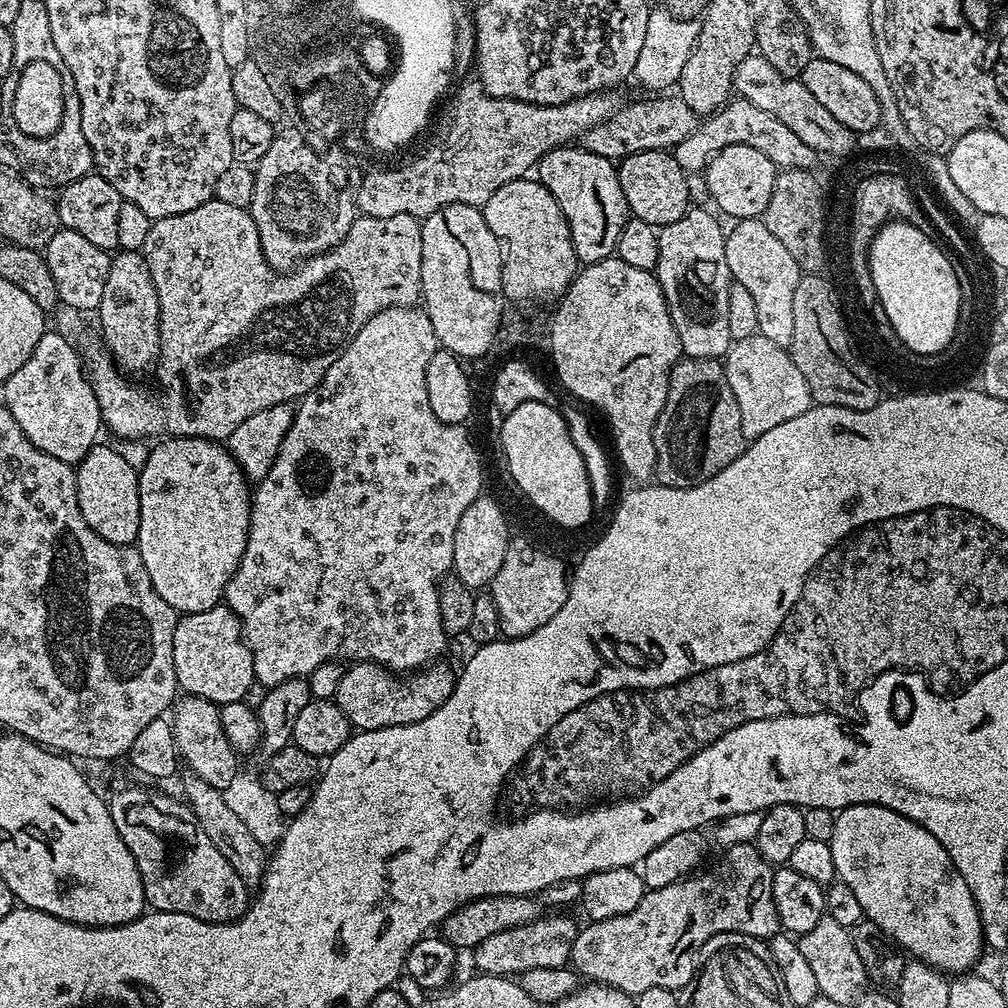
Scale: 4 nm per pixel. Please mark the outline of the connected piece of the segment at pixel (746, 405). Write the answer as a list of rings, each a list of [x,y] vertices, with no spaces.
[[[757,334],[735,341],[722,358],[722,363],[726,382],[730,382],[730,390],[734,390],[734,398],[738,402],[738,414],[742,414],[742,434],[745,441],[754,441],[766,434],[766,430],[774,430],[774,426],[782,426],[782,422],[790,422],[790,418],[798,418],[798,414],[806,414],[806,410],[813,407],[810,386],[806,386],[802,370],[794,366],[791,351],[778,346],[778,342],[770,342],[770,338]]]

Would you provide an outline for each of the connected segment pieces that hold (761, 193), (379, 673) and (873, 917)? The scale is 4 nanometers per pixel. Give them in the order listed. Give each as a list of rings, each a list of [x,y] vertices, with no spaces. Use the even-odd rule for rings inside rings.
[[[726,146],[709,162],[702,179],[713,202],[733,221],[755,220],[763,217],[766,206],[770,206],[777,171],[776,164],[754,146]]]
[[[352,662],[344,668],[342,682],[334,703],[346,714],[349,725],[361,732],[382,730],[386,726],[402,726],[422,722],[450,698],[456,685],[457,673],[445,662],[433,662],[407,674],[397,674],[380,664]]]
[[[859,804],[835,813],[830,843],[839,883],[850,886],[865,917],[881,927],[909,957],[923,960],[945,974],[964,974],[971,969],[968,967],[986,948],[978,906],[970,894],[970,886],[966,886],[966,878],[958,874],[954,862],[950,862],[950,854],[942,850],[942,842],[930,830],[886,806]]]

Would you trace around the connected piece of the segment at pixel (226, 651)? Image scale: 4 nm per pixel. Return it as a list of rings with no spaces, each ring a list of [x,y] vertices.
[[[221,602],[210,610],[198,610],[181,615],[174,630],[174,674],[181,693],[208,699],[214,705],[229,704],[244,699],[251,684],[256,682],[254,662],[244,641],[240,619],[231,612],[227,603]]]

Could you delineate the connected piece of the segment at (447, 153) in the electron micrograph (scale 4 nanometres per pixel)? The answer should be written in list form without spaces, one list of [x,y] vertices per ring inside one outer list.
[[[466,79],[455,89],[456,105],[452,108],[452,125],[441,144],[431,145],[431,155],[419,160],[416,167],[402,172],[389,172],[387,175],[372,176],[360,194],[361,204],[378,218],[390,218],[393,212],[418,212],[427,216],[434,214],[442,206],[451,204],[469,204],[483,209],[486,202],[506,182],[527,177],[550,149],[569,145],[575,138],[583,137],[590,126],[598,126],[616,113],[620,107],[621,97],[611,91],[591,92],[582,98],[574,98],[561,104],[531,104],[514,98],[496,98],[491,96],[480,84],[479,79]]]

